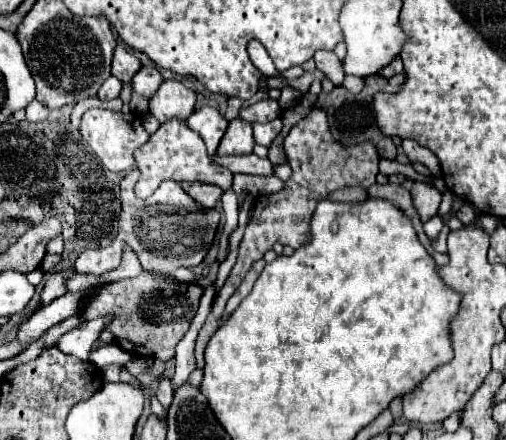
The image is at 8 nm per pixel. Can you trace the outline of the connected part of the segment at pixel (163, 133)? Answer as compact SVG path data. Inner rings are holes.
M169 120L169 122L161 124L159 130L147 140L147 144L143 144L135 152L135 160L137 160L137 168L141 170L141 178L139 178L139 182L135 186L135 194L139 198L149 196L151 192L155 192L155 188L163 180L205 182L205 184L219 186L223 192L231 188L231 180L233 180L233 174L227 168L215 166L215 162L207 156L202 138L197 132L191 132L187 128L187 124L181 122L181 120Z

